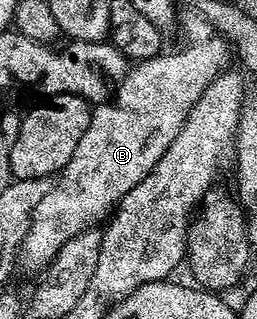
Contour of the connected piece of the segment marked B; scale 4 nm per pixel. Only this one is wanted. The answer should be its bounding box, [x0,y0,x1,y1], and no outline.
[19,34,233,272]

